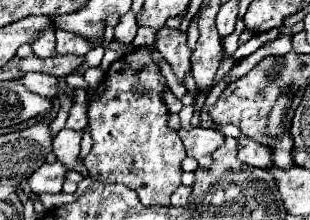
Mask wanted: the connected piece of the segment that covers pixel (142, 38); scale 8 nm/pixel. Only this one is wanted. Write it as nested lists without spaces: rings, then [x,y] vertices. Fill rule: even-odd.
[[[140,26],[132,45],[139,47],[141,45],[153,46],[156,41],[156,29]]]

